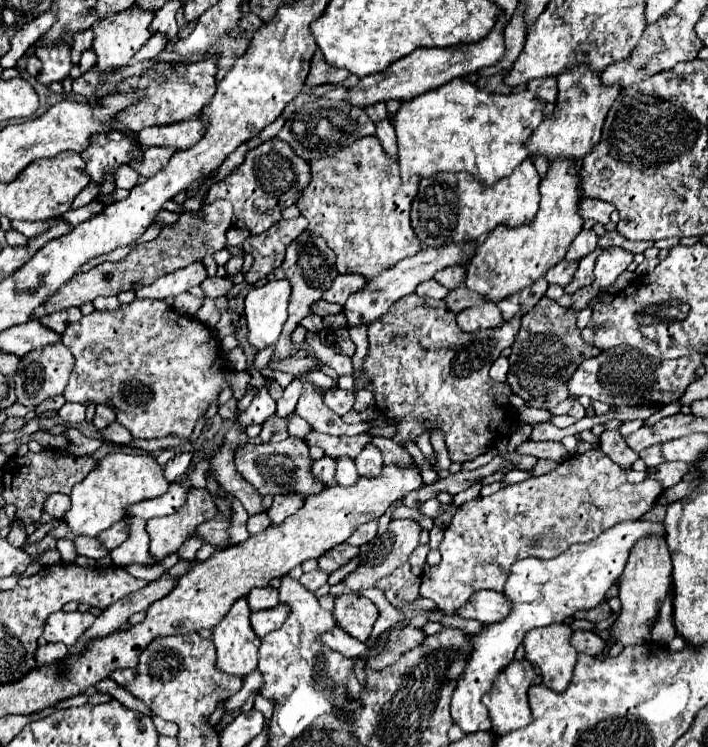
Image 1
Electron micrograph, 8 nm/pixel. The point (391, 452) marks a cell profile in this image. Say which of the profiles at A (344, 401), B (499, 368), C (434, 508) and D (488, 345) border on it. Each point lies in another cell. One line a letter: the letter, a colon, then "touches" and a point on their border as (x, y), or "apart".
A: apart
B: apart
C: apart
D: touches (397, 442)

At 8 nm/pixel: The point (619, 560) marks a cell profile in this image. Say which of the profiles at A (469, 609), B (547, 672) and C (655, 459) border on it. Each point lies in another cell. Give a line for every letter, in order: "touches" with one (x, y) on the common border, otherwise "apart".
A: touches (508, 611)
B: touches (540, 626)
C: apart

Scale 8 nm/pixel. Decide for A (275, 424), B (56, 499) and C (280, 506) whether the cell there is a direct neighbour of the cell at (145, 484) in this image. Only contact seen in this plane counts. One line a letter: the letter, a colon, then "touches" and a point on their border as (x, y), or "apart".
A: apart
B: touches (69, 507)
C: apart

